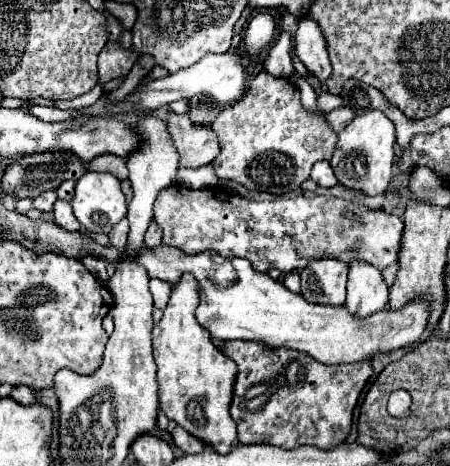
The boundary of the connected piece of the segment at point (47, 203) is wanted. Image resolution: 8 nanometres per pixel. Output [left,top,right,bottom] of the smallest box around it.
[33,191,57,213]

